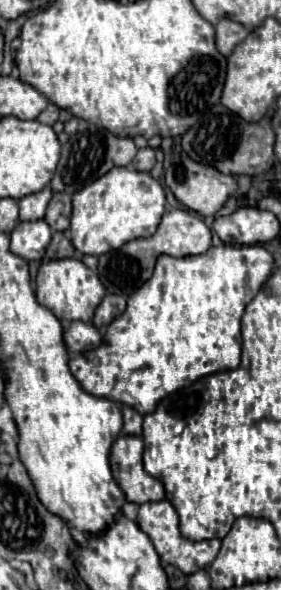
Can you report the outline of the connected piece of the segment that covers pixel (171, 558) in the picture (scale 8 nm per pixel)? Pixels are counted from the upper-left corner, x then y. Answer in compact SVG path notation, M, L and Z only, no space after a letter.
M168 500L140 504L136 522L152 538L152 544L154 544L162 564L172 564L172 566L180 568L184 574L192 574L192 572L204 570L206 566L212 564L212 560L216 558L216 554L220 550L220 540L218 538L202 540L202 542L192 542L192 540L182 538L182 534L178 532L178 514L176 514L174 506Z

